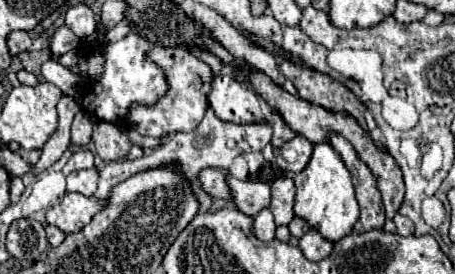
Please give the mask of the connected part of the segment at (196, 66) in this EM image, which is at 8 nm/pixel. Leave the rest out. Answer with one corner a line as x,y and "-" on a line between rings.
155,45
151,53
147,53
147,59
155,61
155,65
163,69
169,89
153,105
139,105
139,103
131,105
131,117
127,117
127,125
139,131
141,135
149,135
149,137
163,137
167,133
177,133
177,131
193,131
203,119
205,109
209,107
207,93
213,81
213,73
191,51
181,49
181,47
165,49
161,45

